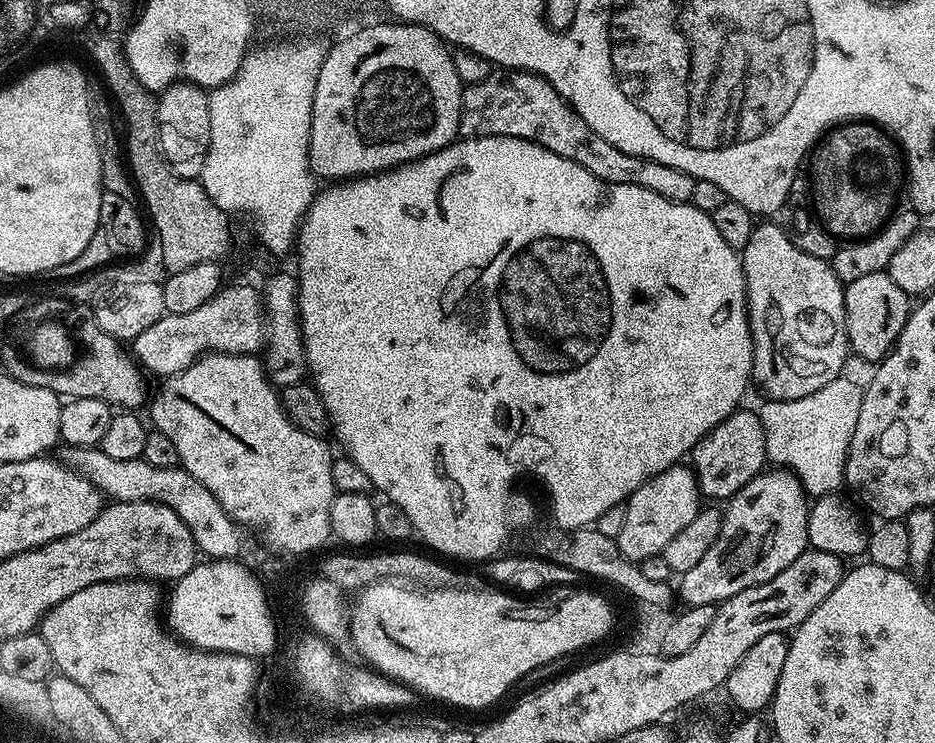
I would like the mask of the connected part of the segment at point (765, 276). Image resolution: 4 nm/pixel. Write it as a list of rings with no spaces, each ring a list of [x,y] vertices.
[[[760,222],[755,225],[750,234],[750,242],[742,250],[744,261],[744,285],[748,295],[748,325],[752,335],[752,380],[770,400],[789,400],[790,398],[806,398],[806,394],[814,394],[814,390],[822,390],[831,380],[836,379],[845,371],[844,363],[850,357],[846,322],[844,321],[844,285],[834,274],[831,263],[822,258],[814,258],[814,254],[806,254],[796,245],[791,235],[787,236],[782,229],[772,222]]]

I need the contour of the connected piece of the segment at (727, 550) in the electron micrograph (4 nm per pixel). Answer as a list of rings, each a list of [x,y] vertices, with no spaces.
[[[772,471],[776,472],[758,473],[723,505],[722,526],[714,546],[702,554],[694,570],[686,570],[679,577],[678,596],[687,607],[719,605],[750,586],[774,578],[774,574],[782,574],[794,558],[808,551],[809,497],[791,472]]]

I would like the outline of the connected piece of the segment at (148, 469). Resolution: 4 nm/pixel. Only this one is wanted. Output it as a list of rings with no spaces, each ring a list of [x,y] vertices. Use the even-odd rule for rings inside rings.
[[[99,446],[94,448],[69,448],[63,449],[62,459],[68,467],[75,472],[80,472],[94,486],[104,493],[105,497],[116,502],[158,502],[170,506],[182,522],[186,522],[186,528],[190,534],[194,534],[194,542],[197,549],[205,557],[213,560],[230,560],[239,557],[240,547],[244,544],[245,529],[222,510],[218,498],[179,466],[175,468],[163,468],[162,466],[150,466],[145,460],[127,460],[118,462],[118,458],[110,458]]]

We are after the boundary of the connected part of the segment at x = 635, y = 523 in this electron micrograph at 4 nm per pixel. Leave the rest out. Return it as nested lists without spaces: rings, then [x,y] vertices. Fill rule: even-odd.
[[[683,463],[668,468],[662,474],[647,480],[634,494],[629,496],[624,509],[626,522],[622,525],[622,534],[616,536],[618,550],[630,561],[641,562],[661,554],[666,546],[698,514],[702,507],[700,487],[696,484],[696,474],[691,467]]]

